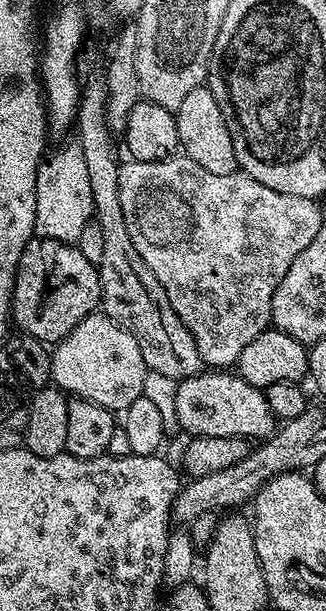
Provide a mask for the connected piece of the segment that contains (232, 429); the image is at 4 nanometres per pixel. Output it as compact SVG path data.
M204 369L198 375L180 379L175 387L175 419L188 436L241 437L252 441L270 439L277 430L277 420L269 409L266 394L249 385L239 374L227 369Z

